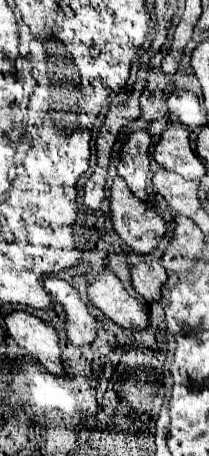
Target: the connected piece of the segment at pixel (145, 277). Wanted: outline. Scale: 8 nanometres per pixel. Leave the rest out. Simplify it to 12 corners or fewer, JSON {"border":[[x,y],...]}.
{"border":[[159,260],[131,266],[131,286],[147,300],[161,298],[167,272]]}

